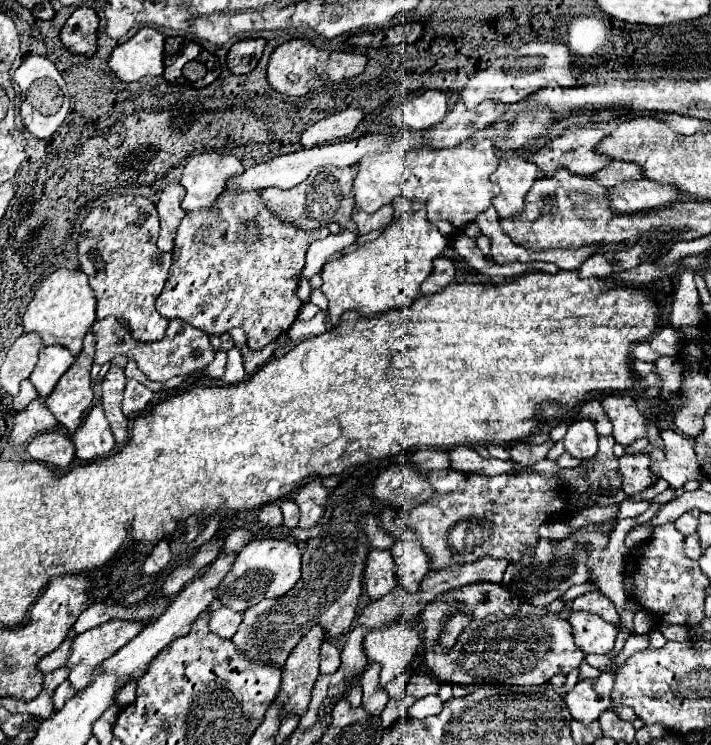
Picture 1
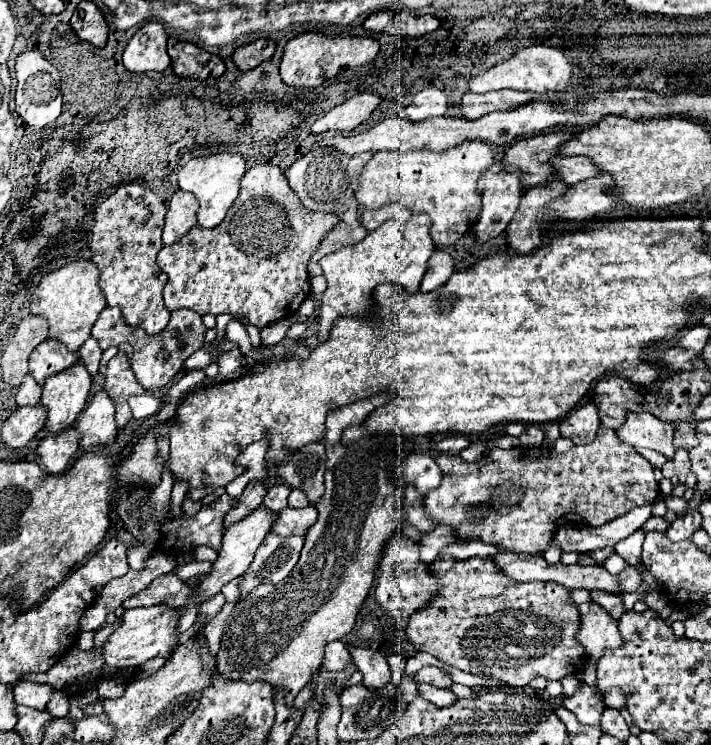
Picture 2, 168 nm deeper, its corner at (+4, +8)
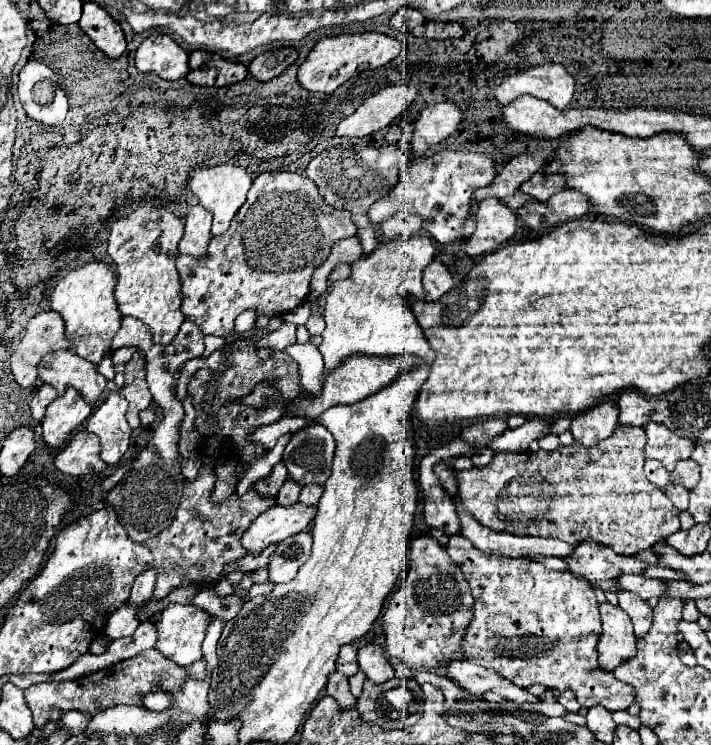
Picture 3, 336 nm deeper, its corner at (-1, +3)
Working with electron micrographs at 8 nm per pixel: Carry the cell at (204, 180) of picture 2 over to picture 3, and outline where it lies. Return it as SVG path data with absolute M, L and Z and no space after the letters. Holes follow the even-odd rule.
M218 165L218 167L200 167L192 173L190 179L190 187L194 191L194 195L200 199L200 205L208 211L214 213L214 221L212 221L212 235L222 235L228 231L232 217L236 215L236 211L240 209L240 205L246 201L246 195L250 191L252 179L250 175L236 165Z

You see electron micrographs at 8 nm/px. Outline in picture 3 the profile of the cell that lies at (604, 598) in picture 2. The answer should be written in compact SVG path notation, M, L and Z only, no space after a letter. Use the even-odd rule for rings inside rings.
M622 591L618 595L618 601L620 601L620 609L632 619L636 637L646 635L652 625L652 607L644 599L634 597L634 593L630 591Z

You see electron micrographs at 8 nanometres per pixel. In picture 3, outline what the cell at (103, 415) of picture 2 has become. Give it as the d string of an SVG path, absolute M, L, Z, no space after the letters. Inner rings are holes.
M112 393L94 409L86 423L86 429L100 437L100 457L108 465L116 465L130 445L132 429L124 417L126 409L126 399L120 393Z

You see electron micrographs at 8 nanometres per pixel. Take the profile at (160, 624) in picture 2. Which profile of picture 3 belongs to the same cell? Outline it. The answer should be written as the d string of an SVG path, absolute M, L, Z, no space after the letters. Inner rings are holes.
M170 603L156 625L158 629L158 645L168 659L178 665L192 665L202 659L202 641L206 637L206 629L210 625L212 615L196 605L178 605Z

